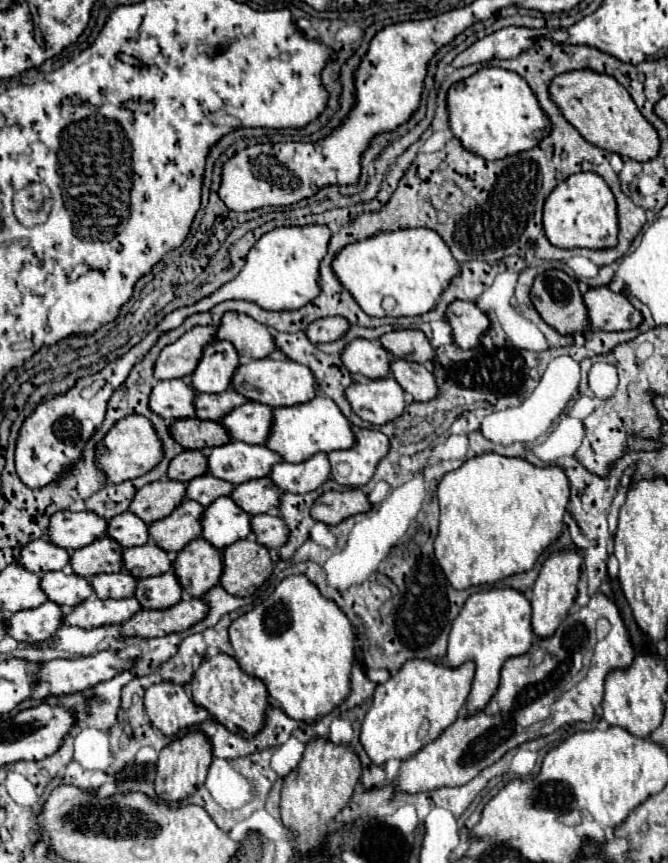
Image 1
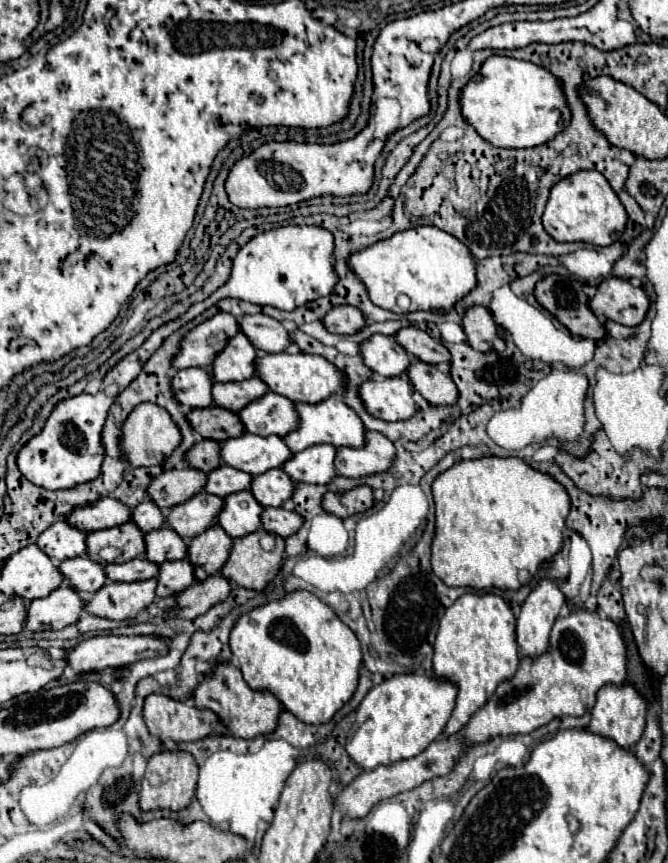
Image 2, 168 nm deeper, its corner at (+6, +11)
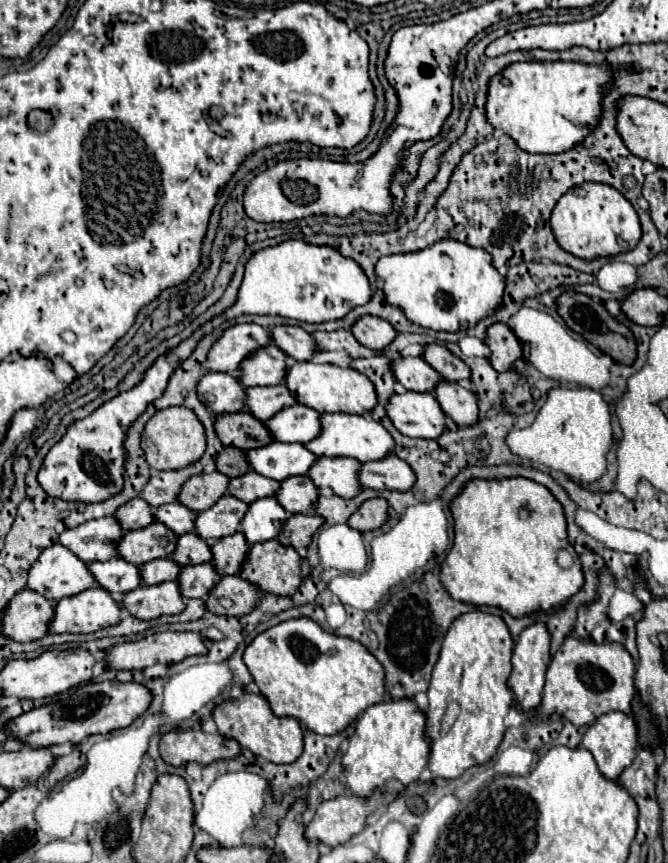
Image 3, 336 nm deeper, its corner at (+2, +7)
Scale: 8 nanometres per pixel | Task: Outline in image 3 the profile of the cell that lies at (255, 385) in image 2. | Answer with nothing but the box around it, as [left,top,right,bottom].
[244,384,296,422]

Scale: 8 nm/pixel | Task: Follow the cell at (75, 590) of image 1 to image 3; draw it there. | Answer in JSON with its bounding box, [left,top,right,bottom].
[90,556,140,594]

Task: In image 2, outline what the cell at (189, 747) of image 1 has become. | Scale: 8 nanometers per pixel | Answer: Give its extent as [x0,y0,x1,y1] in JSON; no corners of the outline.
[140,752,198,810]

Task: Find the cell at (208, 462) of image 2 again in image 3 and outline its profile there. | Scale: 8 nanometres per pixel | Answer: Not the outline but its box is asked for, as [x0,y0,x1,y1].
[214,446,250,478]

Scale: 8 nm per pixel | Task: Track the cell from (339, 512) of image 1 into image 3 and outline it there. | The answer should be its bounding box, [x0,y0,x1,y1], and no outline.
[348,498,388,532]

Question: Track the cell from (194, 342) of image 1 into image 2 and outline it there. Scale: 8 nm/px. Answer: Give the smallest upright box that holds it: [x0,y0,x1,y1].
[174,314,240,368]

